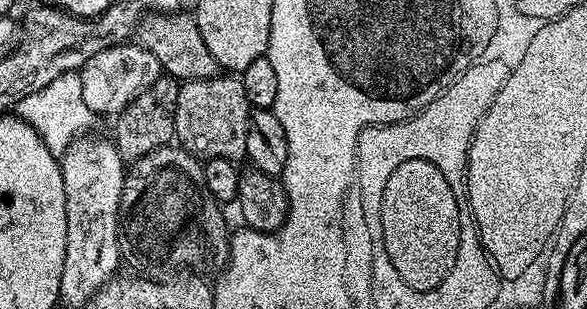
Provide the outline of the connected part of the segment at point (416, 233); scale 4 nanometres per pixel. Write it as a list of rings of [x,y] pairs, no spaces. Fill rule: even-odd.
[[[429,160],[401,163],[387,181],[381,204],[381,242],[385,257],[413,290],[425,293],[437,289],[453,269],[461,242],[462,212],[457,201],[448,174]]]

